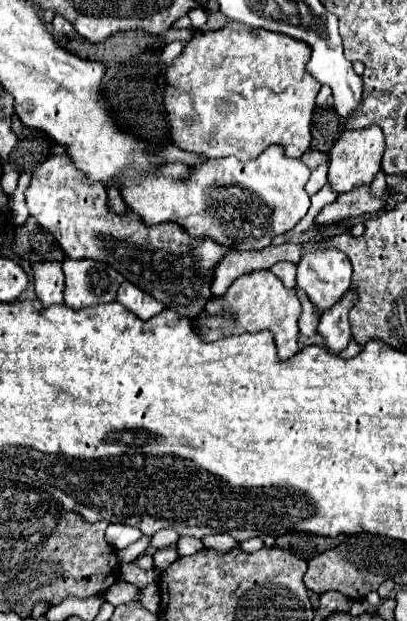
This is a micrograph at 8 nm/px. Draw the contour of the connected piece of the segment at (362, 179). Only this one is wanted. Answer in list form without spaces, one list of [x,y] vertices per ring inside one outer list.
[[[367,126],[365,130],[345,130],[341,138],[329,150],[329,184],[335,192],[349,192],[357,186],[371,184],[381,170],[381,154],[385,150],[383,134],[379,126]]]

